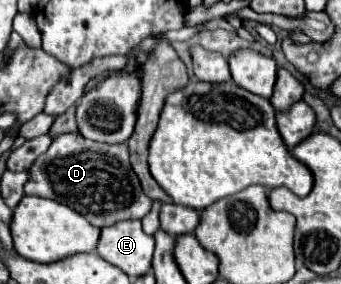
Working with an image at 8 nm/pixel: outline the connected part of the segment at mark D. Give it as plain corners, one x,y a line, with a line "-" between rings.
64,133
54,137
50,149
34,161
28,173
30,181
24,187
26,195
46,197
68,205
98,229
126,219
142,219
152,207
152,199
142,191
142,185
130,167
128,147
124,143
102,145
88,141
80,133

